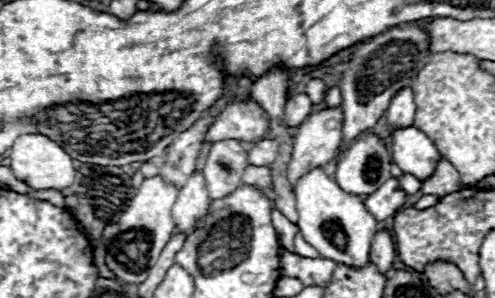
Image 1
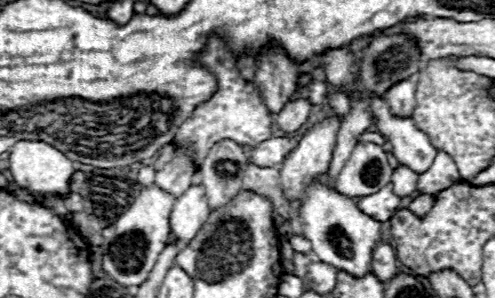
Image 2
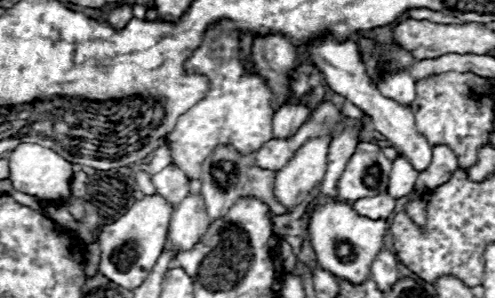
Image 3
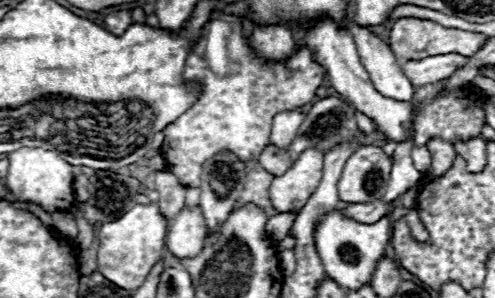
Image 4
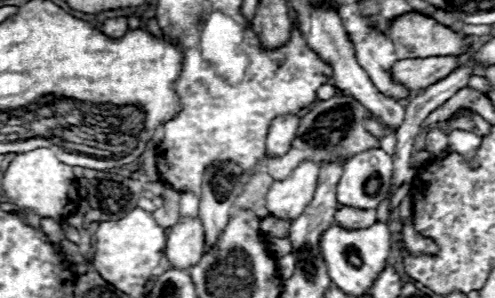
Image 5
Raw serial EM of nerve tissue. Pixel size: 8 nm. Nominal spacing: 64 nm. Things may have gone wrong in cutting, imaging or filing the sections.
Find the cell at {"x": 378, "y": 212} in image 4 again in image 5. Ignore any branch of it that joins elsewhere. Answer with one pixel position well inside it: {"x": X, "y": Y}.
{"x": 349, "y": 217}

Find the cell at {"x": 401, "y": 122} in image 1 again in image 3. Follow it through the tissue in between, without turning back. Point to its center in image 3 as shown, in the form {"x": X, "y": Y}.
{"x": 400, "y": 87}

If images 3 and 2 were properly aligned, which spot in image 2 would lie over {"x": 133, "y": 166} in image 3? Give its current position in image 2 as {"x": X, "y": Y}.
{"x": 133, "y": 166}

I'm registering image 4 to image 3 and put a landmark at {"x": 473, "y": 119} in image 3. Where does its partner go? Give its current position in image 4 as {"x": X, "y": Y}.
{"x": 473, "y": 119}

